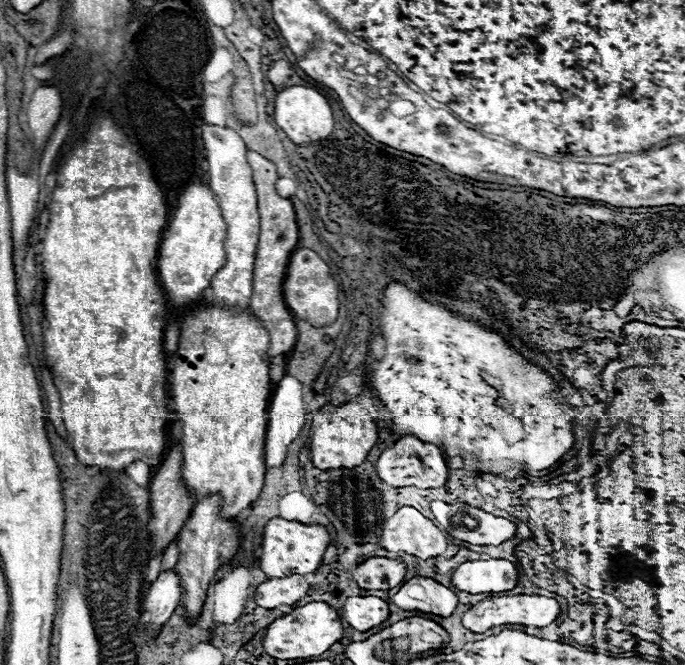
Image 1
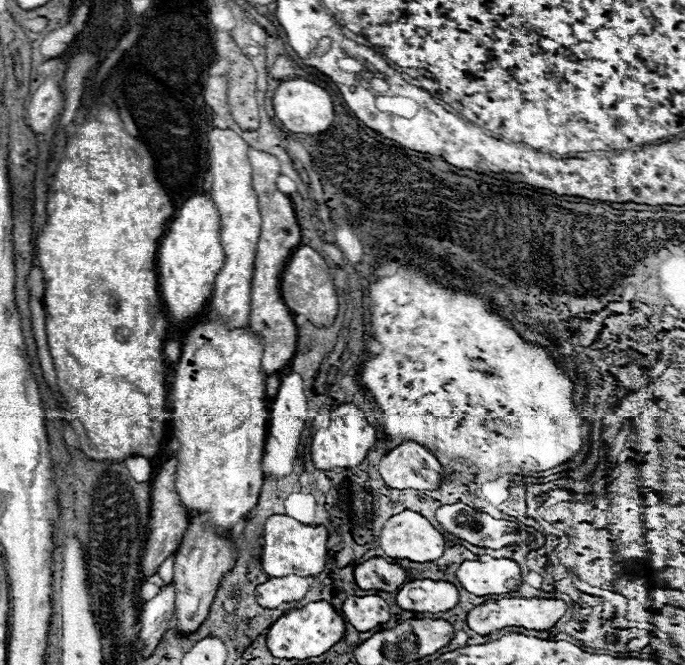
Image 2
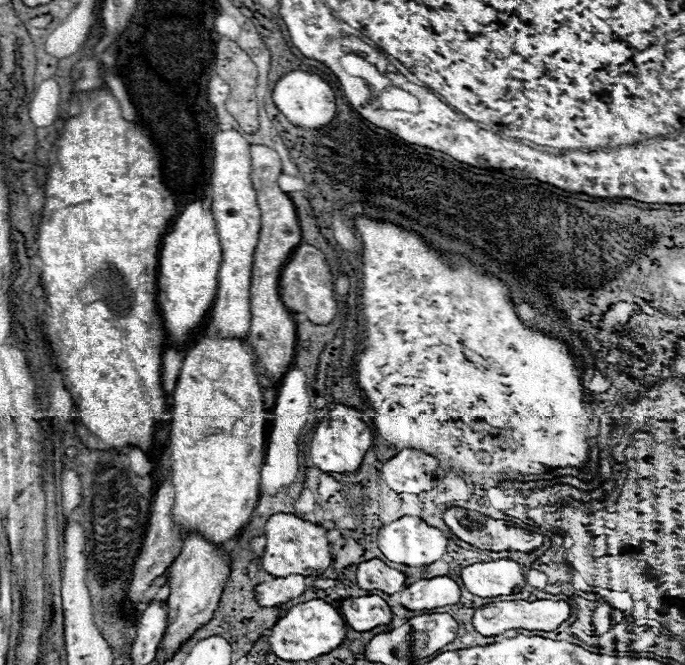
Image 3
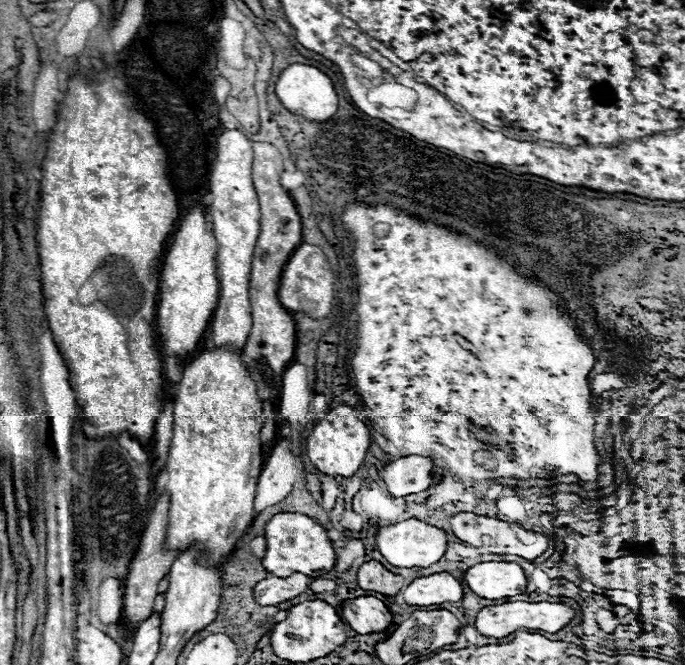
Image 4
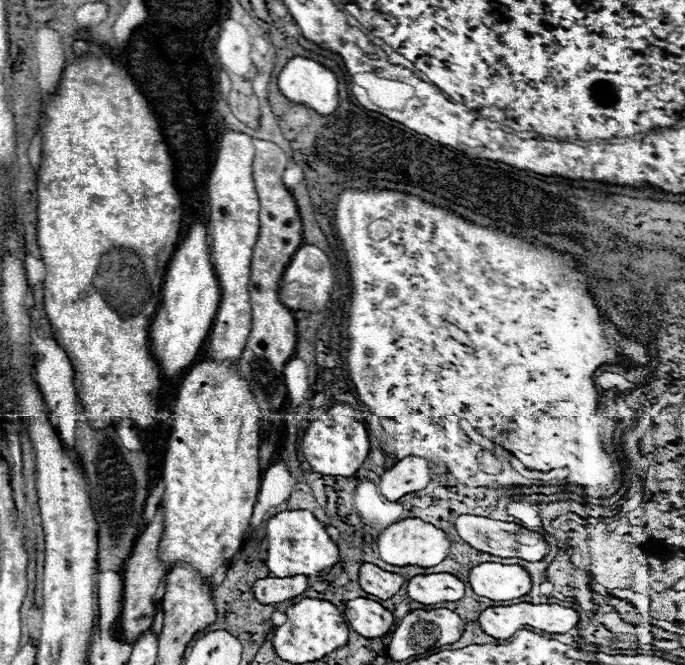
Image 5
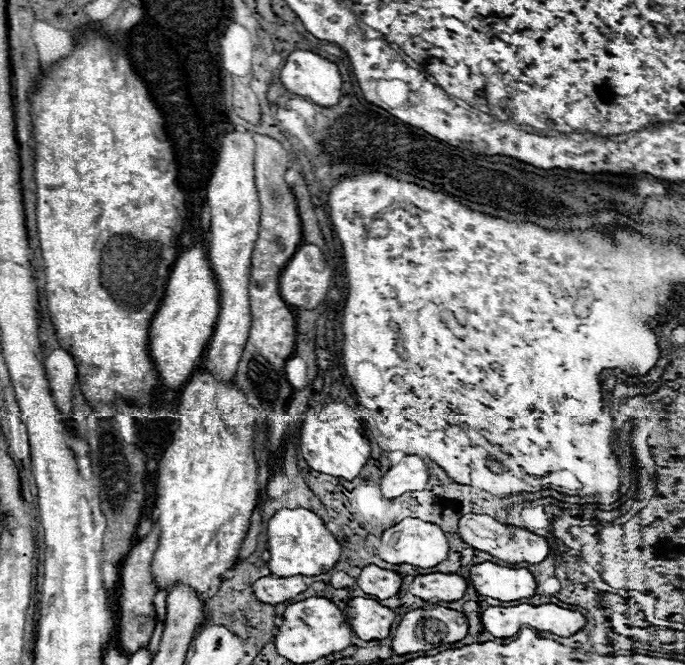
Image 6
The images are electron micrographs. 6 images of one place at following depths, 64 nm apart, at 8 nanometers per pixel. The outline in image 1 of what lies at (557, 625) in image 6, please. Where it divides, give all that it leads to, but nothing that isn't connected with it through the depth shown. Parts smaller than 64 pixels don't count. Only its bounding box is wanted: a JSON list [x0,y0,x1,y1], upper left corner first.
[462,594,560,634]

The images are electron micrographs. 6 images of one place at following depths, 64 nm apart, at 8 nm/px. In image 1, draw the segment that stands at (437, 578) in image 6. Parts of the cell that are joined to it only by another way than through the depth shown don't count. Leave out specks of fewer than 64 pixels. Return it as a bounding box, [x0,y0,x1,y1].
[392,576,458,616]

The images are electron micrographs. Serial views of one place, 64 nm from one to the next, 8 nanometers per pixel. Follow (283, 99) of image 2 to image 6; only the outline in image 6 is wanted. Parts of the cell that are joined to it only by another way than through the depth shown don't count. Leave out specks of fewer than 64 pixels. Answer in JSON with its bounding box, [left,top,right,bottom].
[280,50,342,106]

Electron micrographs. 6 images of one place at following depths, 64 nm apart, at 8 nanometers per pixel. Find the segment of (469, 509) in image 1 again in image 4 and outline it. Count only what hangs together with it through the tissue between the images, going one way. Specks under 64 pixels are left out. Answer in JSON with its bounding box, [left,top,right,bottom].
[450,512,548,560]

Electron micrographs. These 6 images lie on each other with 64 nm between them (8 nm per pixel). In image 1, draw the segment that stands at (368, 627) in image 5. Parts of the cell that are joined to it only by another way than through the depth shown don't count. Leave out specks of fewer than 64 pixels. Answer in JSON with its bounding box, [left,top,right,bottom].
[342,596,390,632]

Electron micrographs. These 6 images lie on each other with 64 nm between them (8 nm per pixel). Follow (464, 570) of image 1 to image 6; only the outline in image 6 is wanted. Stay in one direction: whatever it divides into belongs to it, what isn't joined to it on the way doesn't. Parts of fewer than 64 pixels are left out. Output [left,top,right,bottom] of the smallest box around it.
[470,562,536,602]

